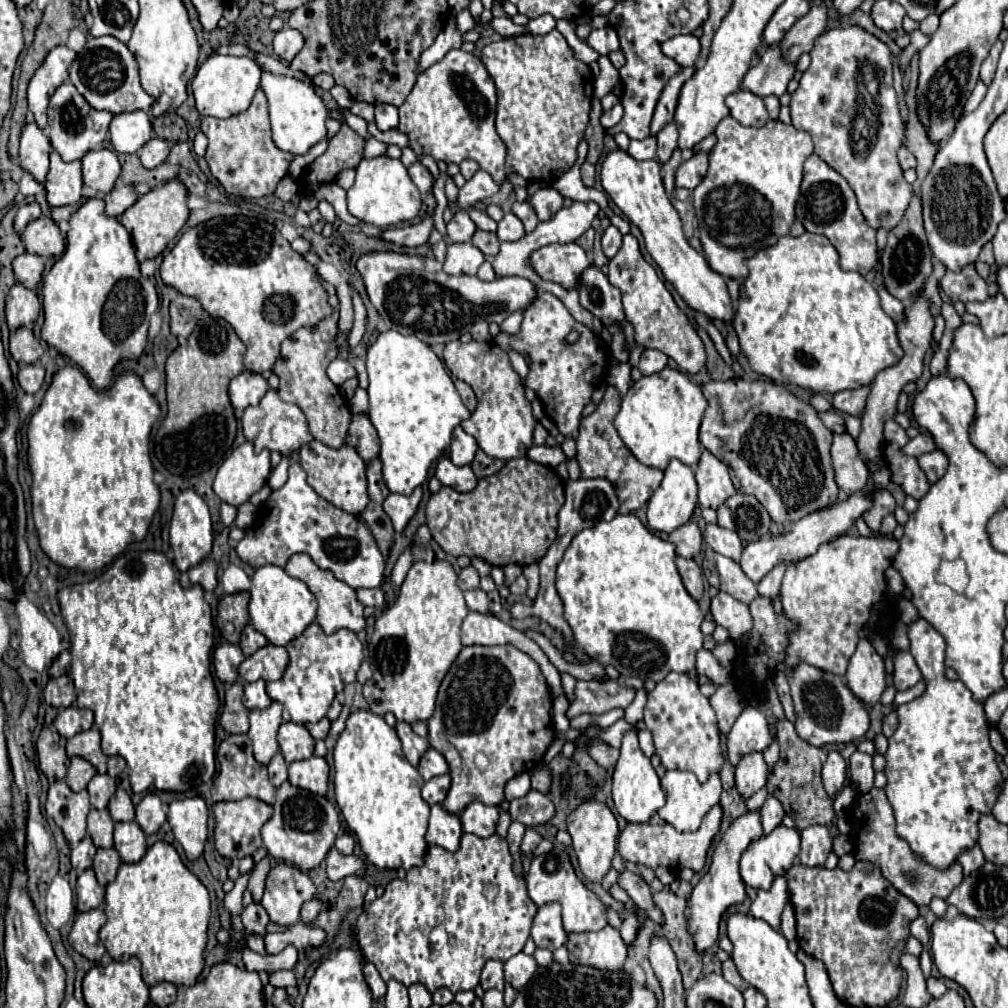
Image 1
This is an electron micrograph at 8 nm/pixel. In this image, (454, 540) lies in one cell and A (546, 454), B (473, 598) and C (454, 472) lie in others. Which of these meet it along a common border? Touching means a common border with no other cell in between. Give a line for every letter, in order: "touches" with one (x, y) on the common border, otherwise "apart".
A: touches (540, 463)
B: apart
C: touches (460, 490)

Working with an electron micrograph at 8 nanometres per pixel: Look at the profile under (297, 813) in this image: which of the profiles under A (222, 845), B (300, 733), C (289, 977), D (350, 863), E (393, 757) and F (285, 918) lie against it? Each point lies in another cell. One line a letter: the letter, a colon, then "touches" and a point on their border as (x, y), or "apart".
A: touches (262, 826)
B: apart
C: apart
D: touches (327, 852)
E: touches (339, 813)
F: touches (293, 865)

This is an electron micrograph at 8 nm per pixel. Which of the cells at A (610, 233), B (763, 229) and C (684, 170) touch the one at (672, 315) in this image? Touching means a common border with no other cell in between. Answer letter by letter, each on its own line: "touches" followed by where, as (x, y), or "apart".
A: touches (619, 248)
B: apart
C: apart

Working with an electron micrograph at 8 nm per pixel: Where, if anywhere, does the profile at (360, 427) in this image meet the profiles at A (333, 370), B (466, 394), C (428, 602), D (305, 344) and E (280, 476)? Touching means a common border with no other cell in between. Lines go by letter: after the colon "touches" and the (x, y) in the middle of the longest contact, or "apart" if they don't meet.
A: apart
B: apart
C: apart
D: touches (349, 423)
E: apart

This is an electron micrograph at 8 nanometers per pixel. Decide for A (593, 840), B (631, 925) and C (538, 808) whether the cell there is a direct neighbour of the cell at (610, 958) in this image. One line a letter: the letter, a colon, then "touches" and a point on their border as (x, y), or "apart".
A: apart
B: touches (621, 936)
C: apart

